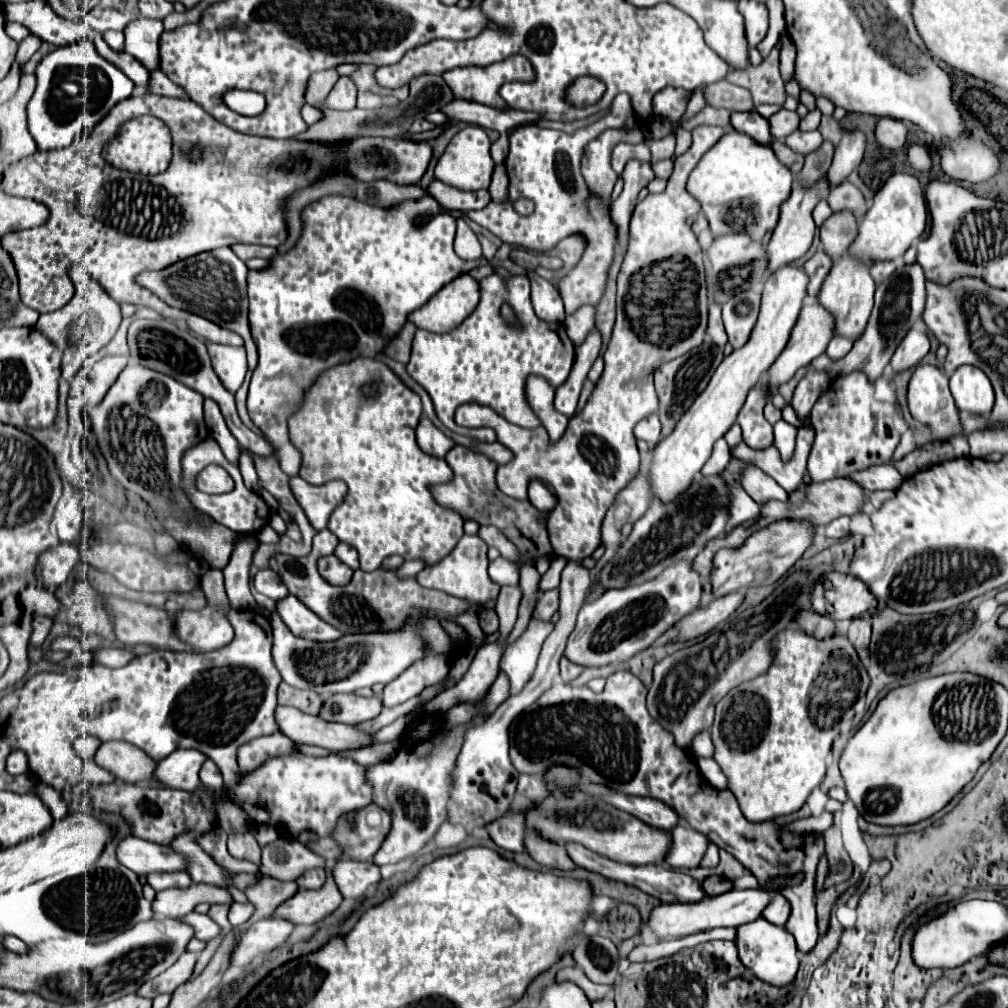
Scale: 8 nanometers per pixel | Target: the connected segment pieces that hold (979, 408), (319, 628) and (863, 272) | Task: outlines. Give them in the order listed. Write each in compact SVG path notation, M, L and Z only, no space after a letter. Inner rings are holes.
M960 366L950 376L950 392L958 410L970 414L990 414L994 390L986 374L976 366Z
M288 596L286 600L278 602L278 614L286 622L286 626L292 630L294 636L326 642L326 640L338 640L344 636L338 628L332 628L328 622L324 622L320 616L316 616L312 610L308 610L298 598Z
M844 254L832 264L826 280L820 286L818 302L826 310L834 312L834 316L836 316L836 334L848 336L852 340L856 340L862 334L862 328L866 326L866 320L868 320L872 304L874 304L874 288L876 288L876 284L870 276L868 264L862 262L860 258Z

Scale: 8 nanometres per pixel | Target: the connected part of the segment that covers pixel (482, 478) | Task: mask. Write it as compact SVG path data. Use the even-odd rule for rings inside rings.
M454 446L446 454L446 462L454 470L454 480L450 484L432 488L434 498L438 502L442 502L442 506L454 508L462 518L474 518L474 520L478 520L478 524L492 524L492 526L500 528L524 552L524 558L532 564L534 564L536 556L542 556L542 554L550 556L546 524L540 524L536 520L538 510L532 504L528 504L528 500L518 502L508 496L502 496L502 492L496 492L496 480L494 480L494 474L498 468L496 464L490 464L490 460L486 460L486 456L476 454L464 446ZM478 516L486 516L486 518L478 518Z

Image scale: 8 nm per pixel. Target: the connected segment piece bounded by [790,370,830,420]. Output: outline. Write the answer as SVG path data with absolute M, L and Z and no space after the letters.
M808 370L808 374L798 382L790 404L802 420L810 414L818 396L822 396L822 392L828 388L828 382L830 382L830 376L824 370Z

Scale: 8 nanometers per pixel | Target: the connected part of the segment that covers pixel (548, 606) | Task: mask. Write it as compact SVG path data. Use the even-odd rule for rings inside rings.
M548 590L540 594L540 600L534 610L534 620L548 622L556 610L558 610L558 590Z

